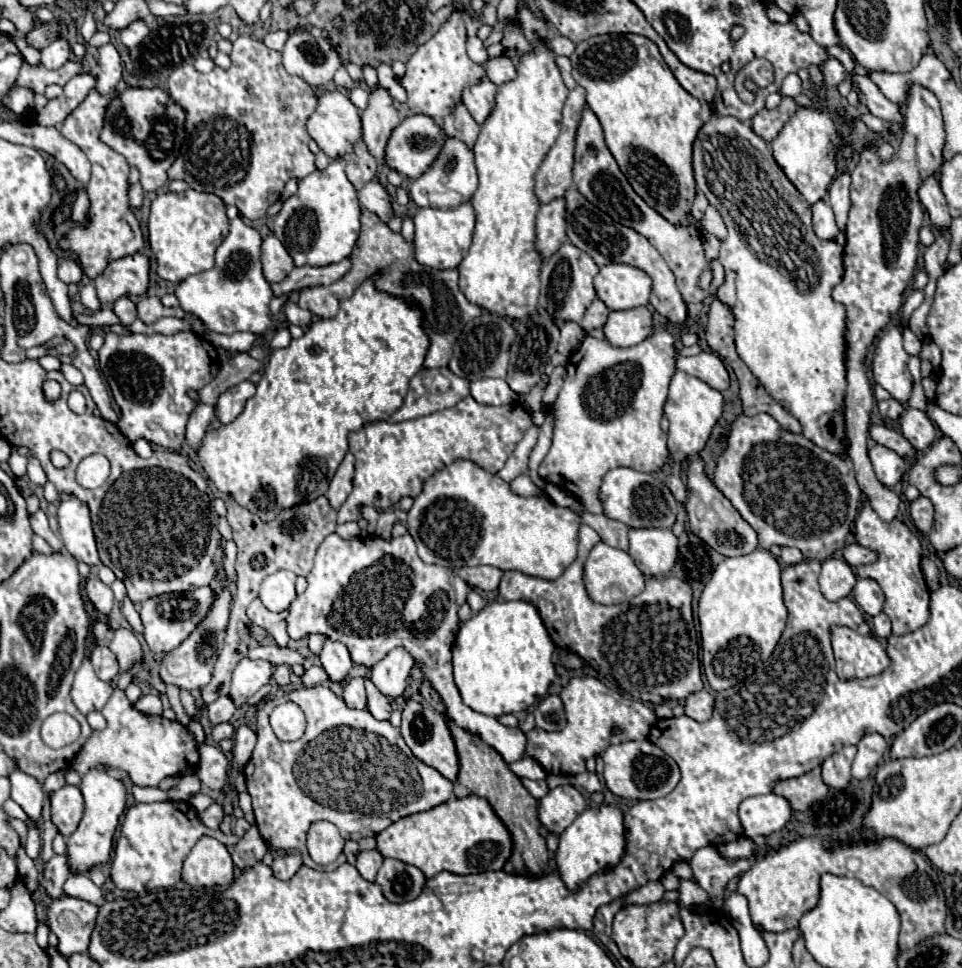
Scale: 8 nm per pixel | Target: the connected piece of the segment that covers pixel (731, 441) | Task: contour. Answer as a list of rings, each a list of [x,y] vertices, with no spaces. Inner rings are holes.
[[[760,413],[756,417],[738,415],[728,431],[726,449],[716,461],[714,471],[716,487],[732,501],[740,515],[756,529],[760,547],[770,549],[770,545],[790,545],[798,547],[806,559],[828,559],[834,551],[844,547],[846,535],[858,513],[860,487],[854,477],[854,465],[850,457],[840,457],[818,445],[814,445],[804,435],[784,431],[774,417]]]

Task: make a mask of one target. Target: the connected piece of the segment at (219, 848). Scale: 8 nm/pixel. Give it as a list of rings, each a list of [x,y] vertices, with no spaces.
[[[202,837],[184,861],[182,879],[192,887],[226,887],[234,879],[228,849],[214,837]]]

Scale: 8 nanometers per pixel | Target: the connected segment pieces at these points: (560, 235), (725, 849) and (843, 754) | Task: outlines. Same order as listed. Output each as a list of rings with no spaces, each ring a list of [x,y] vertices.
[[[556,199],[542,205],[536,215],[536,251],[542,259],[550,257],[566,241],[566,221],[564,221],[564,199]]]
[[[738,839],[734,843],[726,843],[726,845],[720,845],[718,851],[726,857],[732,857],[732,859],[738,859],[738,857],[750,857],[756,853],[756,847],[752,845],[750,839]]]
[[[848,745],[842,751],[830,755],[824,763],[822,763],[822,779],[828,787],[836,787],[836,789],[844,789],[852,775],[850,775],[850,767],[852,761],[856,757],[856,745]]]

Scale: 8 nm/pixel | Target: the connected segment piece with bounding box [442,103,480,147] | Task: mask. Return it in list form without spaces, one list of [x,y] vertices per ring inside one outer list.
[[[462,103],[456,105],[456,109],[442,119],[442,129],[444,129],[446,135],[464,141],[468,147],[474,145],[478,131],[480,131],[478,123],[470,117],[468,109]]]

